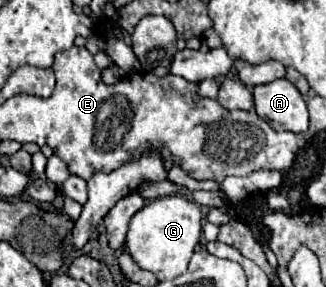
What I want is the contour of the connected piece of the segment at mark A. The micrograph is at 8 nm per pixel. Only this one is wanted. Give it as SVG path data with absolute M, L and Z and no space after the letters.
M275 79L271 83L257 85L253 97L257 115L267 121L275 131L307 131L307 105L291 81Z

